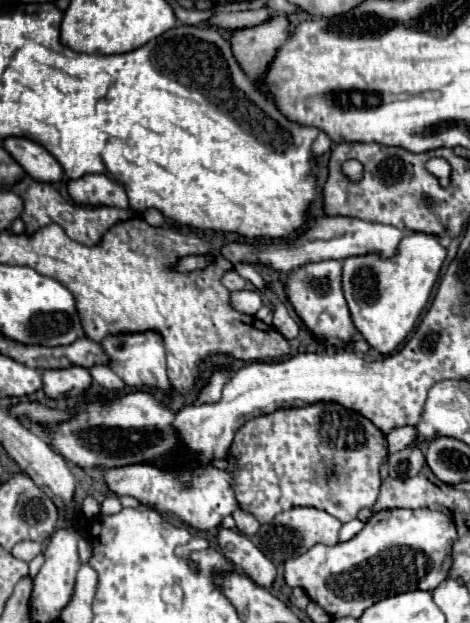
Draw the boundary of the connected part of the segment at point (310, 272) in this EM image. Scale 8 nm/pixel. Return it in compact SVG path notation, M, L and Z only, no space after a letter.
M321 260L321 262L309 262L305 266L299 266L297 270L289 272L285 292L297 316L303 320L305 328L315 338L325 340L331 348L343 348L353 340L357 328L353 326L347 302L343 298L339 260Z

